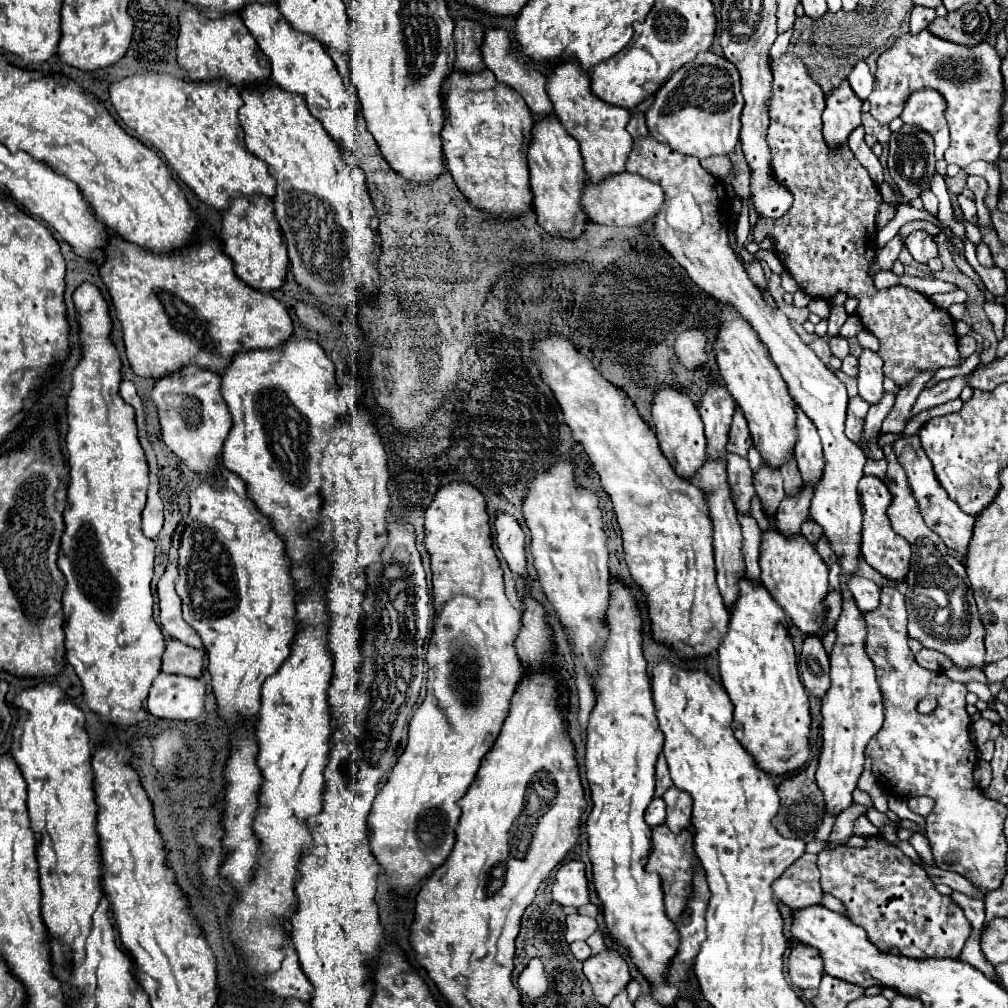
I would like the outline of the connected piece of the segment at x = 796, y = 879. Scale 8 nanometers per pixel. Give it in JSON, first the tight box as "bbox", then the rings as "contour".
{"bbox":[773,854,823,910],"contour":[[[803,854],[773,884],[775,898],[791,910],[809,908],[823,902],[823,890],[819,886],[819,868],[815,860],[815,854]]]}

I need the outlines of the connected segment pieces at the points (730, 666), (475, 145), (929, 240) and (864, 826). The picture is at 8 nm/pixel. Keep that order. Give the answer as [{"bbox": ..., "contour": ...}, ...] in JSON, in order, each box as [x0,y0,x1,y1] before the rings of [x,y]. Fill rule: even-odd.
[{"bbox":[719,578,811,776],"contour":[[[741,578],[739,590],[741,590],[741,596],[737,600],[737,606],[733,608],[733,614],[729,620],[729,632],[719,646],[721,684],[727,690],[733,706],[735,706],[735,718],[731,724],[735,738],[755,758],[757,766],[763,772],[773,774],[773,776],[783,776],[793,770],[799,770],[811,758],[809,702],[807,702],[805,688],[799,682],[795,648],[793,648],[791,636],[787,632],[787,620],[785,620],[781,606],[777,606],[777,602],[771,598],[771,594],[767,594],[763,584],[755,584],[747,578]]]},{"bbox":[441,70,533,218],"contour":[[[483,70],[481,74],[459,74],[453,72],[443,86],[445,96],[445,126],[441,132],[443,138],[443,154],[447,170],[451,172],[457,188],[467,196],[471,206],[485,210],[499,218],[517,218],[523,216],[529,208],[533,208],[533,192],[529,186],[529,170],[527,170],[527,150],[531,144],[533,130],[533,114],[527,108],[525,100],[509,86],[497,82],[491,70]]]},{"bbox":[905,230,939,264],"contour":[[[917,230],[913,234],[909,234],[909,238],[905,240],[905,246],[907,250],[911,252],[911,256],[921,262],[921,264],[927,264],[931,258],[937,258],[939,252],[937,252],[937,244],[933,240],[933,236],[929,236],[927,232],[923,230]]]},{"bbox":[855,816,879,837],"contour":[[[861,816],[861,818],[857,818],[857,822],[855,822],[855,834],[861,837],[870,837],[878,835],[879,831],[865,816]]]}]

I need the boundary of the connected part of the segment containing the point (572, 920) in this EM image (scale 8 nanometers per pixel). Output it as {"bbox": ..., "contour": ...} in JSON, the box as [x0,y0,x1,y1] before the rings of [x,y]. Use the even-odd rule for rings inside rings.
{"bbox":[565,914,597,944],"contour":[[[573,914],[567,916],[567,932],[565,932],[565,940],[567,944],[575,942],[575,940],[587,940],[595,930],[597,930],[597,922],[595,918],[589,916],[581,916],[581,914]]]}

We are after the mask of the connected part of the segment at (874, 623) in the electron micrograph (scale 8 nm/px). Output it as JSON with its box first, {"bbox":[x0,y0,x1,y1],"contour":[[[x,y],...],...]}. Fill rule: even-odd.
{"bbox":[865,588,1007,894],"contour":[[[881,588],[881,606],[867,612],[865,618],[869,626],[865,648],[877,668],[885,706],[885,722],[865,750],[873,760],[873,774],[893,796],[933,798],[935,808],[925,816],[925,828],[935,866],[969,878],[985,894],[993,892],[1005,876],[1007,842],[1003,822],[1007,808],[985,798],[973,780],[973,768],[979,758],[969,734],[969,714],[965,710],[967,688],[961,682],[949,680],[943,672],[925,670],[915,662],[907,644],[905,600],[895,588]],[[927,694],[935,694],[939,704],[931,714],[919,714],[917,702]]]}

